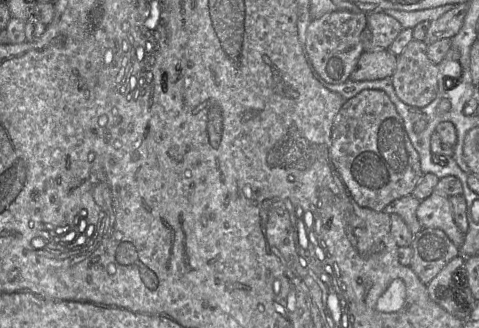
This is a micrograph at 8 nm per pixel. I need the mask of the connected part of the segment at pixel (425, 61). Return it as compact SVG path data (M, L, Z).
M412 40L397 56L397 66L391 76L395 92L405 104L424 107L438 92L438 65L427 56L428 45Z

